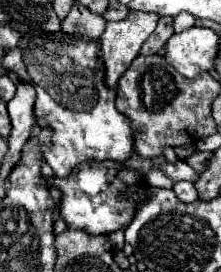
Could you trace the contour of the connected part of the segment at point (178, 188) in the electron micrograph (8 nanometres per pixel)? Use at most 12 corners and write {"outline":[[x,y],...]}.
{"outline":[[175,182],[173,190],[181,202],[197,200],[195,184]]}

